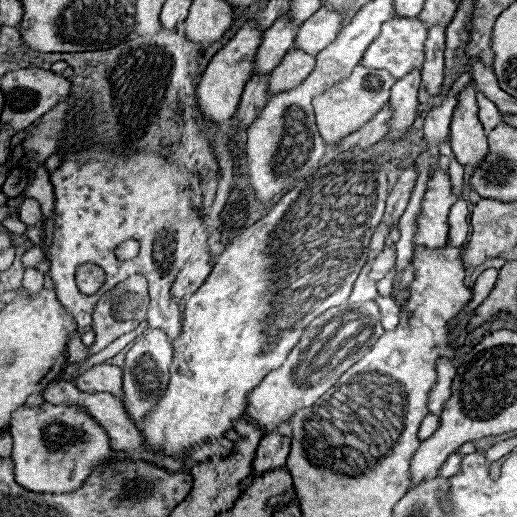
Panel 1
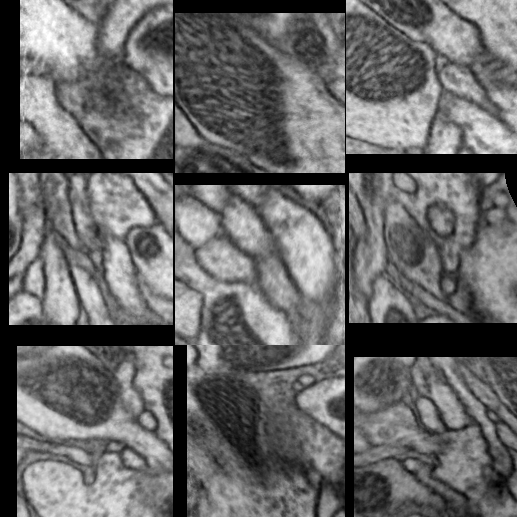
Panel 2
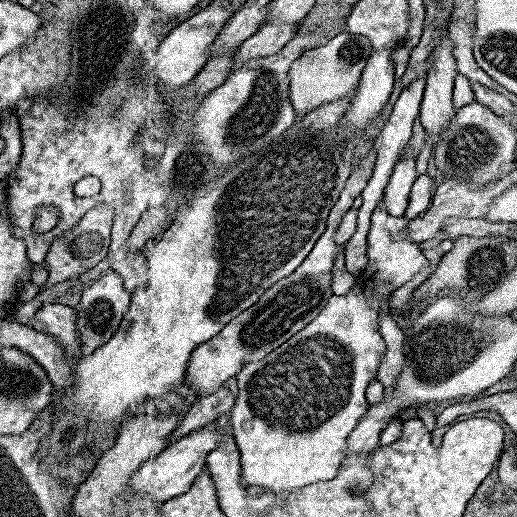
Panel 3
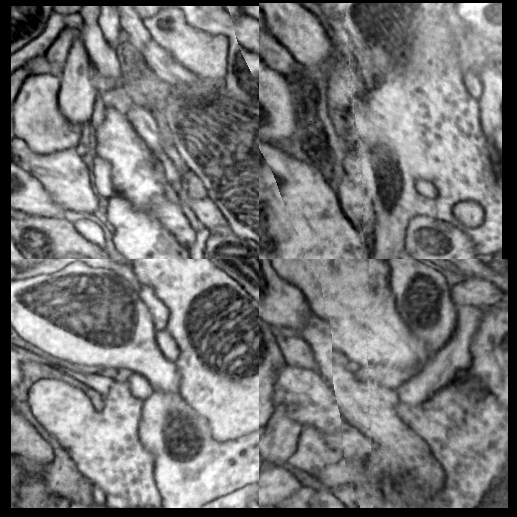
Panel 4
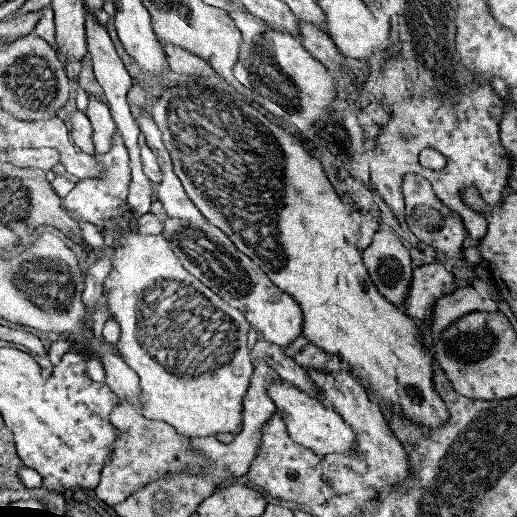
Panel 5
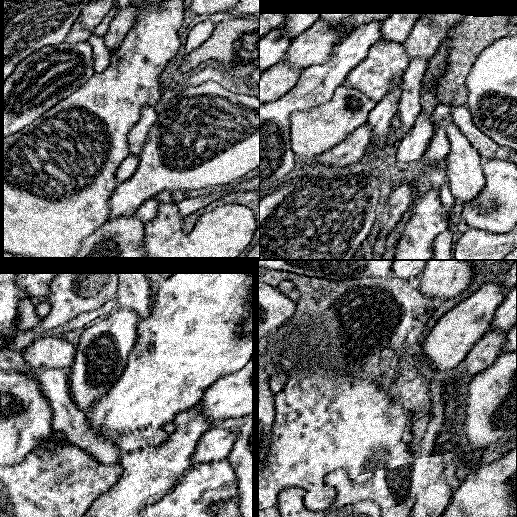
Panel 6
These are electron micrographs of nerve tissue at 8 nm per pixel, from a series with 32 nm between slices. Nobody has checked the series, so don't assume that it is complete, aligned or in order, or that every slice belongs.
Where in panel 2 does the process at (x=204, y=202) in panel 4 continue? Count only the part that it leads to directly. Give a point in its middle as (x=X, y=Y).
(x=507, y=436)

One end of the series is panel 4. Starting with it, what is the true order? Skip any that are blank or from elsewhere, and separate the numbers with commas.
4, 6, 1, 2, 3, 5

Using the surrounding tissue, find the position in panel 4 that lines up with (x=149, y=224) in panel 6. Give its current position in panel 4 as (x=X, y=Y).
(x=137, y=402)

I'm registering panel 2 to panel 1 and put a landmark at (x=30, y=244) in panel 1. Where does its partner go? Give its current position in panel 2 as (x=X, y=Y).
(x=495, y=184)

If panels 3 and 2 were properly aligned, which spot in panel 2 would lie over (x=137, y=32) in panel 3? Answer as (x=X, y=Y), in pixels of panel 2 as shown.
(x=195, y=401)

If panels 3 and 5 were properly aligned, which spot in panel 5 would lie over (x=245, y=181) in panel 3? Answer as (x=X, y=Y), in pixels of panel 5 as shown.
(x=256, y=127)

